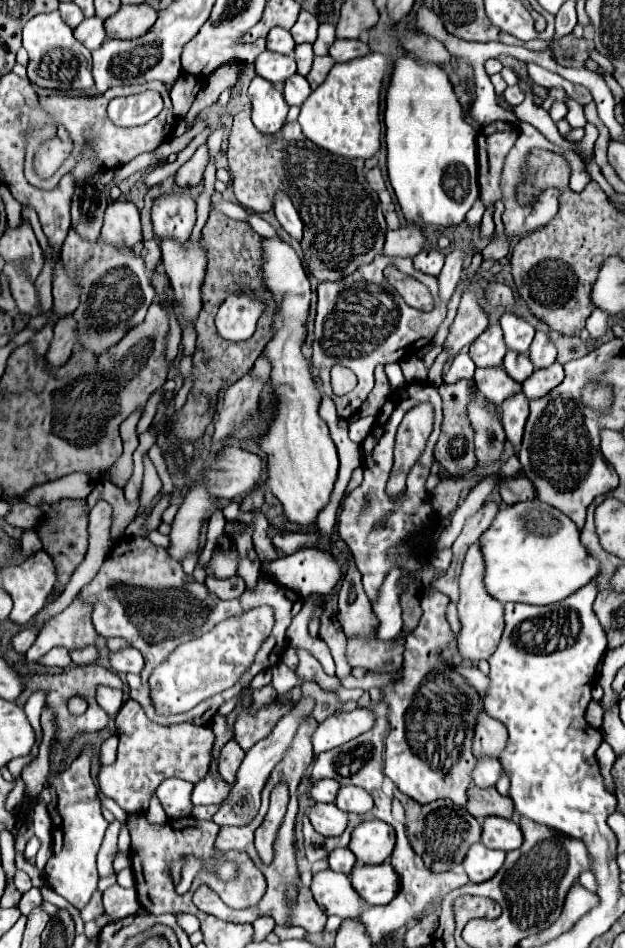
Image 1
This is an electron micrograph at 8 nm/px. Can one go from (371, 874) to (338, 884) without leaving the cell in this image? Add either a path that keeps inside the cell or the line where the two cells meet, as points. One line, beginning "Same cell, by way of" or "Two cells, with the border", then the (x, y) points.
Two cells, with the border (350, 876), (353, 889), (355, 889), (355, 891), (357, 891), (357, 893), (359, 894), (359, 897), (363, 899), (365, 907)

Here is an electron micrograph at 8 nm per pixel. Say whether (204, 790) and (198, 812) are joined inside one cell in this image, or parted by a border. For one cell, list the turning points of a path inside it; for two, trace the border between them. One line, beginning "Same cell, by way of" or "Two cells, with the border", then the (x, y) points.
Two cells, with the border (194, 806), (212, 805), (220, 803), (222, 801)

